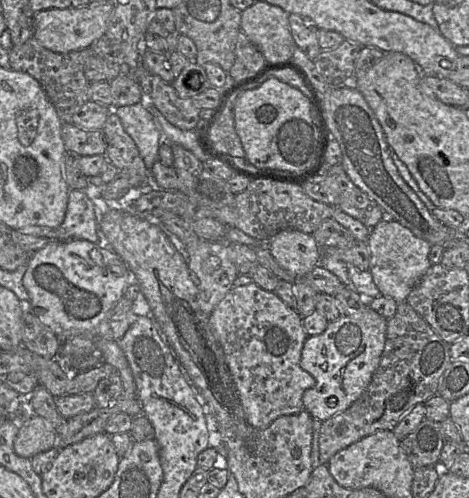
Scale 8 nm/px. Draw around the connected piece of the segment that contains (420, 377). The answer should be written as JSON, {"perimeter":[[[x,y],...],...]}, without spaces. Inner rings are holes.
{"perimeter":[[[405,300],[398,304],[395,315],[388,320],[386,341],[378,369],[362,395],[346,410],[335,414],[321,424],[319,436],[320,464],[327,464],[340,450],[379,430],[391,430],[415,405],[438,394],[443,373],[451,362],[450,345]]]}

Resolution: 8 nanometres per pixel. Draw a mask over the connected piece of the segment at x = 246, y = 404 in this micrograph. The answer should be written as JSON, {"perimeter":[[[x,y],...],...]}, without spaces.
{"perimeter":[[[254,281],[233,287],[209,315],[210,329],[224,352],[246,421],[256,430],[266,428],[280,416],[303,411],[303,393],[316,383],[314,377],[300,366],[302,348],[308,337],[302,319],[275,292],[262,289]]]}

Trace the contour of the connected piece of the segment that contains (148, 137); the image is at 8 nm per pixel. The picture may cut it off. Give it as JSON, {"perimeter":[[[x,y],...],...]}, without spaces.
{"perimeter":[[[142,102],[130,106],[114,108],[120,118],[124,130],[135,142],[140,156],[148,169],[159,161],[159,147],[163,142],[163,135],[152,113],[144,107]]]}

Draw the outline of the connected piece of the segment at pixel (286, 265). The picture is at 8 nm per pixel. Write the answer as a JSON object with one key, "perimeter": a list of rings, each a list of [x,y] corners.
{"perimeter":[[[284,229],[265,243],[277,263],[296,277],[305,277],[320,263],[321,249],[312,234]]]}

